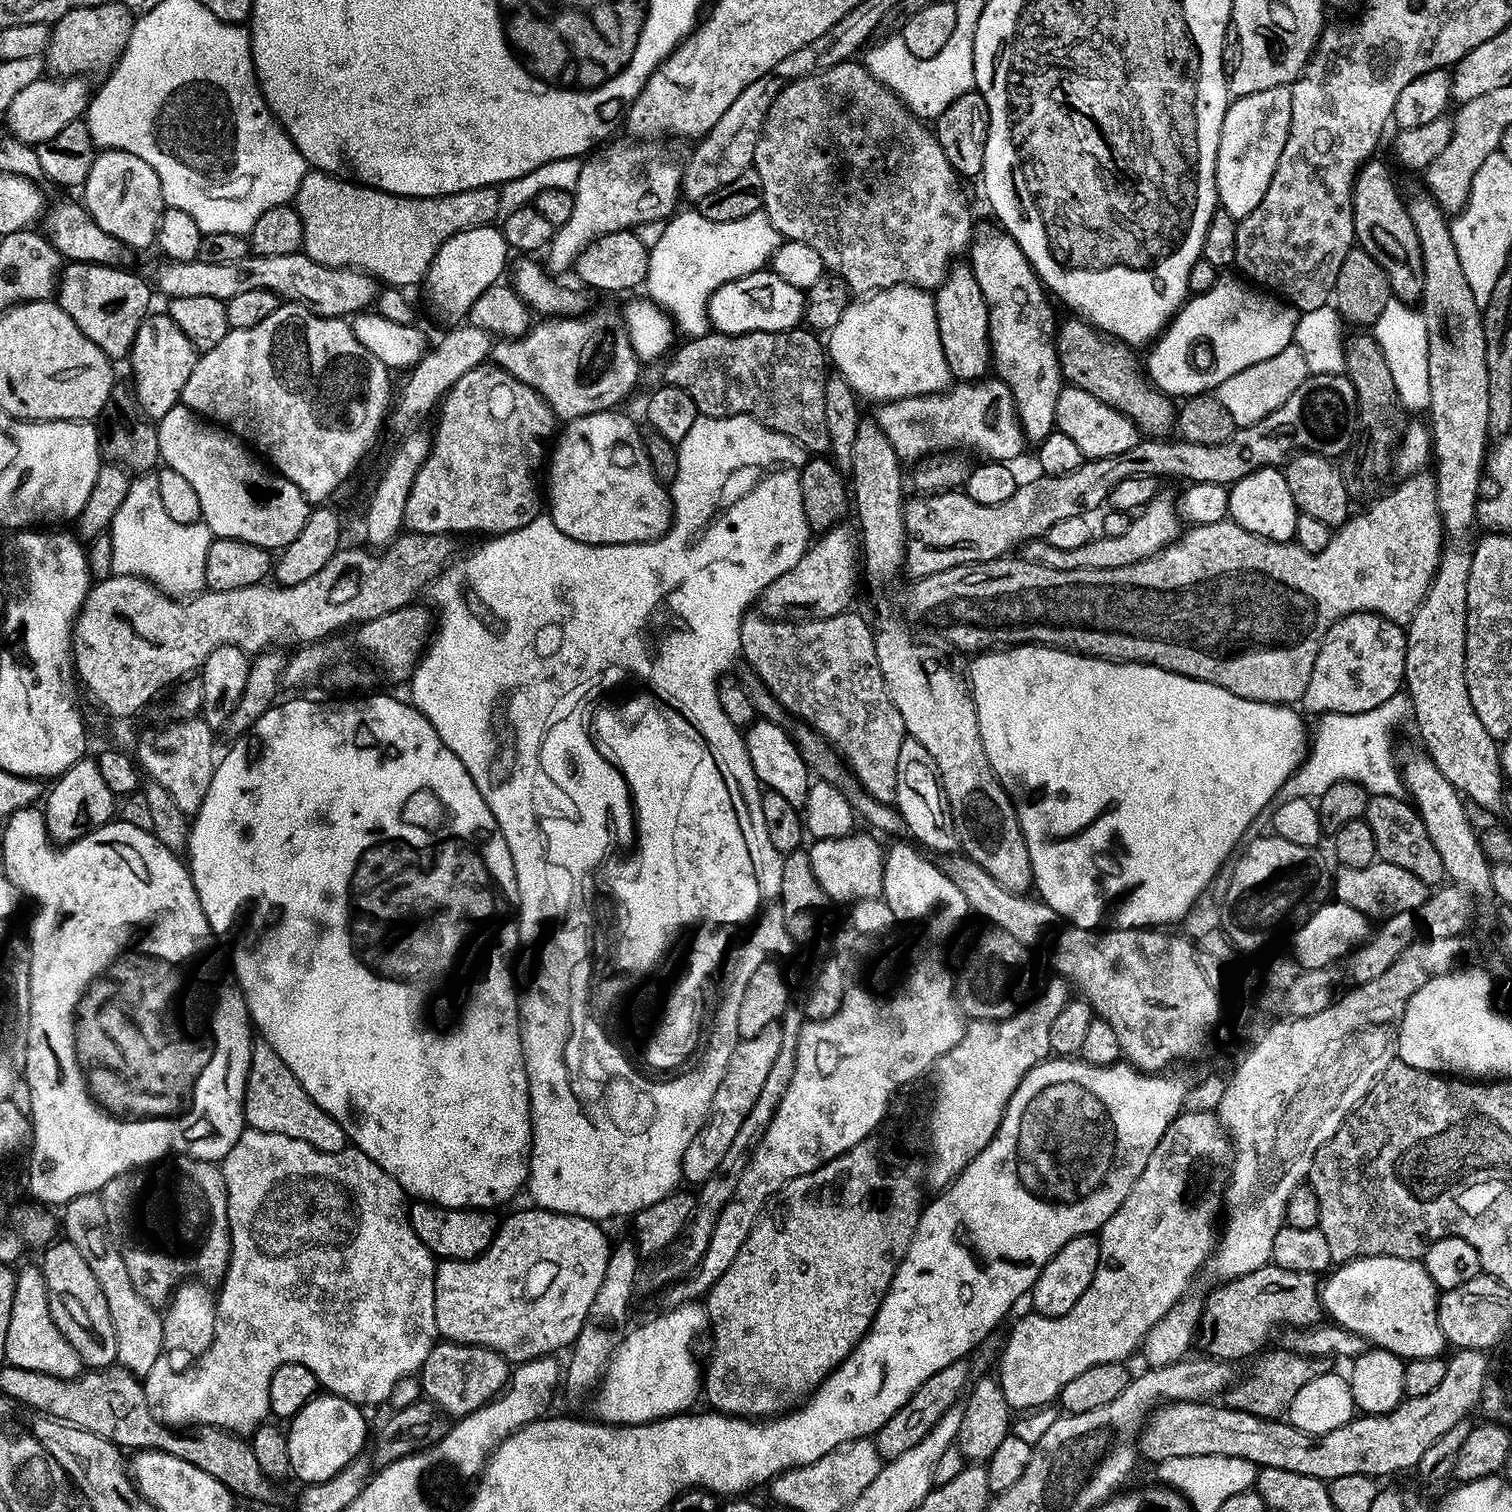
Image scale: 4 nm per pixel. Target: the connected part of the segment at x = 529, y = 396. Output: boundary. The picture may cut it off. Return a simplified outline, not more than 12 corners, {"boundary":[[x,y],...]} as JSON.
{"boundary":[[485,362],[439,405],[403,527],[541,515],[558,418]]}

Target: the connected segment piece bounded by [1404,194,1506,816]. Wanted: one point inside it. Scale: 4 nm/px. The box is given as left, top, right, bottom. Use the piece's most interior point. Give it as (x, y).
(1457, 743)

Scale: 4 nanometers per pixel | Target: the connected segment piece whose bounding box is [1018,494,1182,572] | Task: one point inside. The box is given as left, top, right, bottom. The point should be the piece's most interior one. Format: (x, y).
(1157, 524)

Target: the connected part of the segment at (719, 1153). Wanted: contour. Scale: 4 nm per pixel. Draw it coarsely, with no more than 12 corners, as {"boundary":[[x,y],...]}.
{"boundary":[[782,1031],[741,1039],[708,1121],[683,1155],[683,1179],[720,1170],[782,1049]]}

